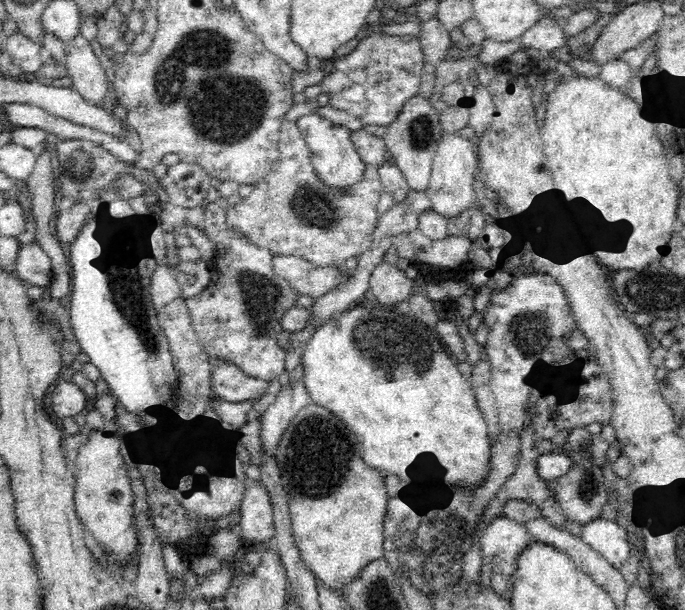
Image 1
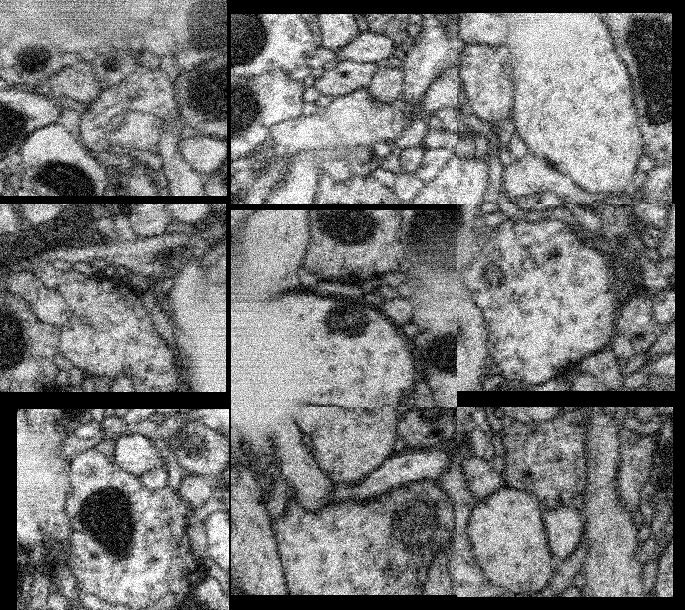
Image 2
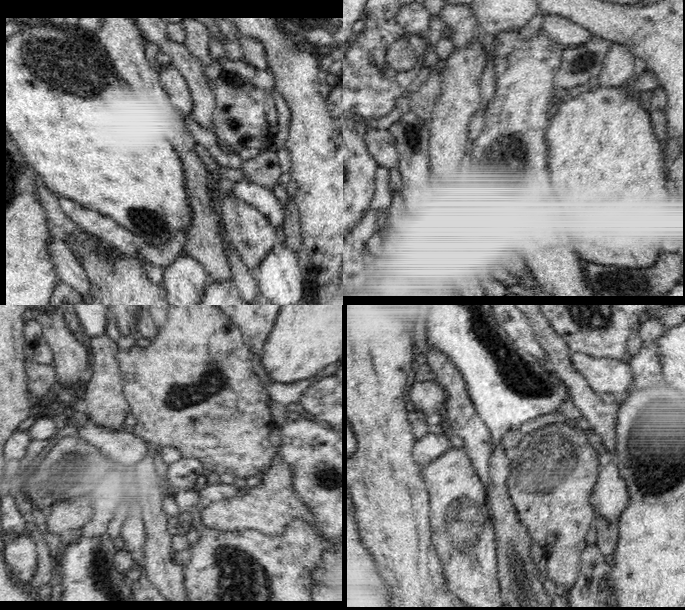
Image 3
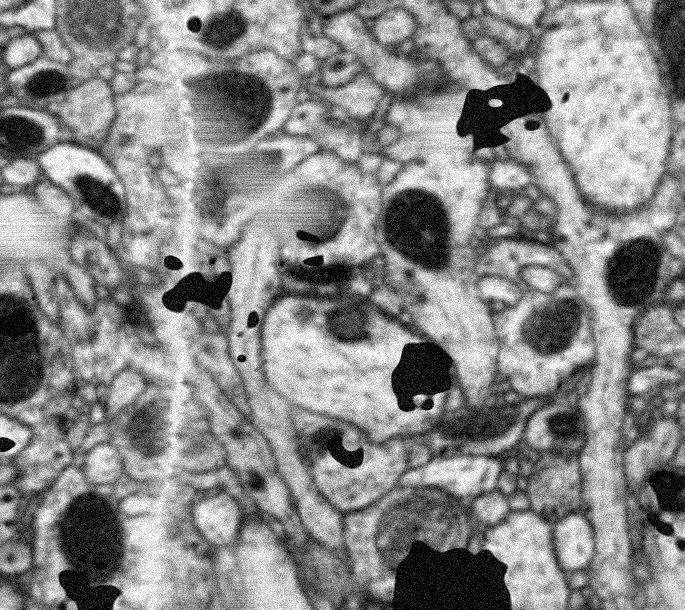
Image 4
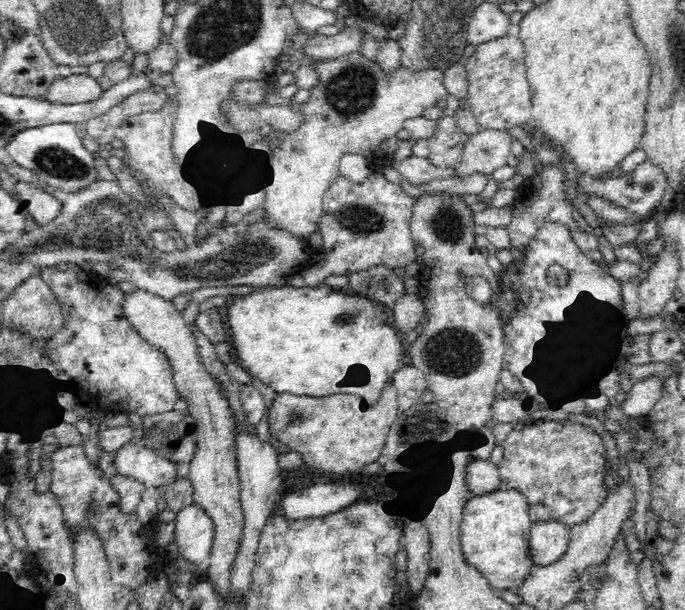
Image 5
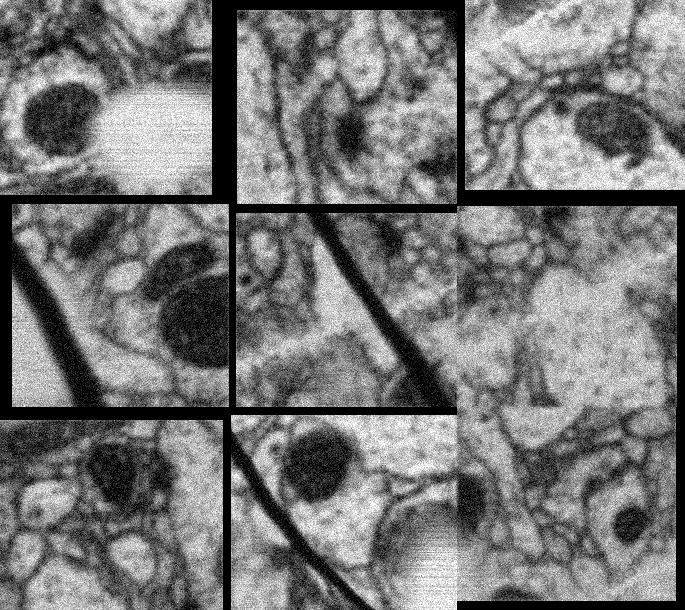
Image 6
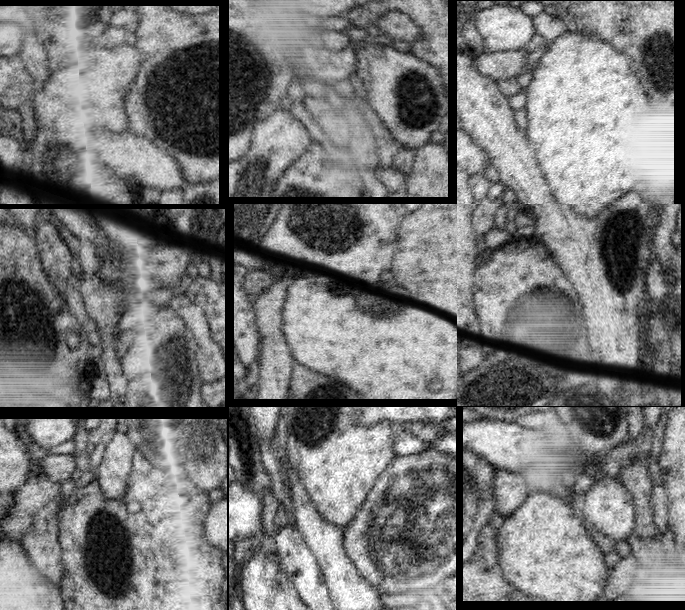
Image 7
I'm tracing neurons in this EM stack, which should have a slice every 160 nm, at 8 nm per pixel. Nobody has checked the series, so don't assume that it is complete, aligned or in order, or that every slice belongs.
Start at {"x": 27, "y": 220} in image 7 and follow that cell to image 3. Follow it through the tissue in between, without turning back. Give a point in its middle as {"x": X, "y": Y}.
{"x": 21, "y": 554}

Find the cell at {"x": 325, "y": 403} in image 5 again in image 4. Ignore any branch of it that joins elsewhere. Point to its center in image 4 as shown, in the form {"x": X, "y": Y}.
{"x": 355, "y": 473}

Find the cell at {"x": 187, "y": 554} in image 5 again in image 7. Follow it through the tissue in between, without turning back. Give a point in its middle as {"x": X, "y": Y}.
{"x": 233, "y": 513}

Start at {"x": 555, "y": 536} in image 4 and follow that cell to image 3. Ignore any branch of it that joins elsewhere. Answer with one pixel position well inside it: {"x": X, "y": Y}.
{"x": 280, "y": 277}

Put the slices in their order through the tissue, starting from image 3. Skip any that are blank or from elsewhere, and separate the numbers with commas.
3, 1, 6, 7, 4, 2, 5

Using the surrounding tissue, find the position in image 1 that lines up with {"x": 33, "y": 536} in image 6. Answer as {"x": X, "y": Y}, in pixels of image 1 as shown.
{"x": 507, "y": 513}

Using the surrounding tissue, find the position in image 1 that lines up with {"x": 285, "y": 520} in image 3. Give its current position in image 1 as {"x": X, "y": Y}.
{"x": 289, "y": 226}

